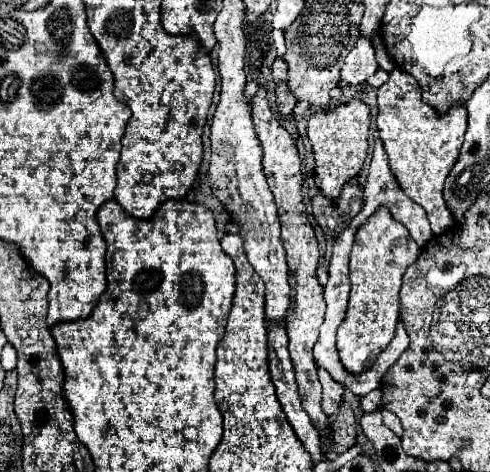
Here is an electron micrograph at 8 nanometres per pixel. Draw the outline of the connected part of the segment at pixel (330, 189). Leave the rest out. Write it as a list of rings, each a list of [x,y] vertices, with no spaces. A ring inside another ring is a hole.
[[[350,100],[336,106],[334,110],[318,110],[308,120],[308,138],[312,142],[316,160],[316,178],[320,180],[320,190],[336,198],[342,186],[360,172],[366,152],[368,152],[368,128],[370,128],[370,108],[362,100]]]

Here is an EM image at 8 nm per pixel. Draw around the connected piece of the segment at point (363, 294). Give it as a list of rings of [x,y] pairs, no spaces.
[[[378,208],[354,236],[354,248],[350,258],[350,302],[344,322],[338,328],[338,352],[344,368],[350,374],[368,370],[378,354],[390,344],[396,334],[398,308],[400,308],[400,284],[404,270],[418,258],[420,246],[410,238],[404,224],[396,222],[388,208]]]

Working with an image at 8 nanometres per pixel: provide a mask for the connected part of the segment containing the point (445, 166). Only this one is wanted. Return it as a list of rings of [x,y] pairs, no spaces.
[[[402,68],[390,72],[390,80],[378,88],[378,132],[384,142],[384,150],[390,158],[390,168],[400,182],[402,190],[420,204],[432,224],[432,232],[446,232],[454,224],[454,216],[448,210],[442,188],[448,172],[456,164],[464,132],[466,132],[466,106],[454,104],[444,116],[424,104],[420,98],[420,84]]]

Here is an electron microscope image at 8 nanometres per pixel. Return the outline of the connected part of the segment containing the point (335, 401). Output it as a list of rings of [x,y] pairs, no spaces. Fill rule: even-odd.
[[[318,368],[318,378],[322,384],[322,410],[326,416],[336,416],[340,400],[342,400],[344,386],[334,382],[324,368]]]

